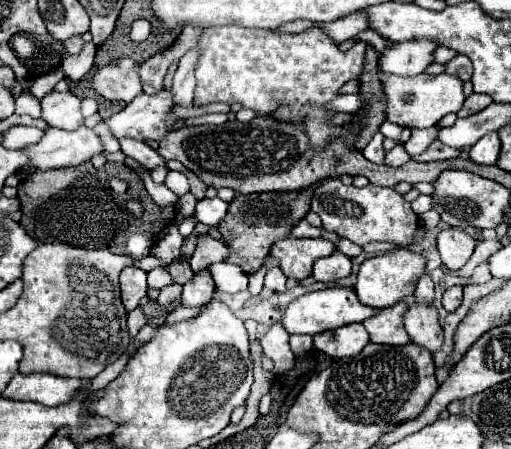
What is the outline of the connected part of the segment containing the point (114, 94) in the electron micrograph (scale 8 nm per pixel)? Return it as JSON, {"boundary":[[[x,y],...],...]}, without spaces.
{"boundary":[[[130,56],[116,58],[96,70],[92,88],[110,102],[132,102],[142,94],[140,64]]]}

